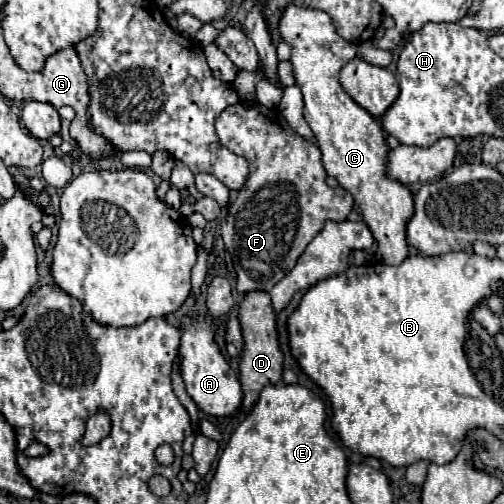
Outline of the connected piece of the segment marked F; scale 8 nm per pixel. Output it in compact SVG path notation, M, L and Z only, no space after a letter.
M230 105L216 119L216 133L230 151L244 157L250 165L248 181L230 203L228 215L220 225L238 275L236 291L240 297L250 291L268 293L294 269L298 257L324 229L326 221L346 221L354 199L342 187L328 187L320 149L292 131L278 109Z

